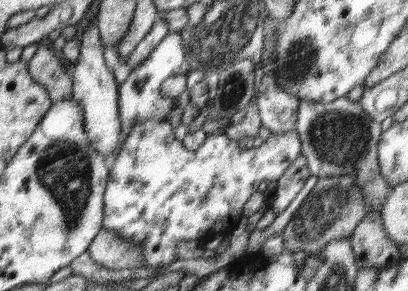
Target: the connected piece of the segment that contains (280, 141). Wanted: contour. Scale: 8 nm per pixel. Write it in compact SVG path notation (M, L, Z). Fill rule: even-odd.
M154 119L138 125L134 134L126 137L112 161L113 167L107 183L109 189L105 195L106 230L113 230L119 234L118 238L126 240L128 244L142 246L141 266L154 268L178 260L177 244L182 240L202 242L216 236L225 238L232 235L243 218L242 206L254 192L258 192L258 184L262 180L269 184L276 183L301 153L301 140L295 128L282 134L271 134L258 148L240 150L238 145L239 141L231 139L227 134L208 133L205 142L190 152L182 146L182 141L174 140L174 129L169 121Z

